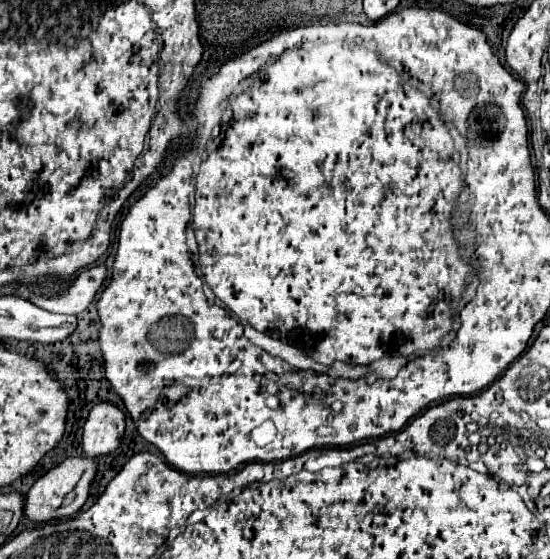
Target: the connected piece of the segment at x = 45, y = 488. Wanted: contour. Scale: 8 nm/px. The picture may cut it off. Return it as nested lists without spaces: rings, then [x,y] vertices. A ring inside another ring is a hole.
[[[86,455],[80,457],[66,457],[60,465],[50,469],[46,475],[42,475],[28,491],[26,495],[26,507],[24,513],[34,523],[46,523],[54,519],[72,517],[88,499],[90,485],[98,473],[98,461],[90,459]]]

